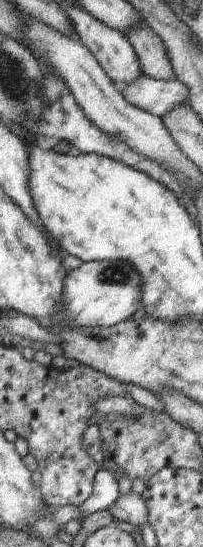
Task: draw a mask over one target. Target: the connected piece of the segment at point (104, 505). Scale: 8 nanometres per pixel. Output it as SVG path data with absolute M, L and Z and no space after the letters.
M100 469L94 477L91 495L78 506L78 511L83 516L88 516L99 510L108 510L120 495L118 481L114 474Z

